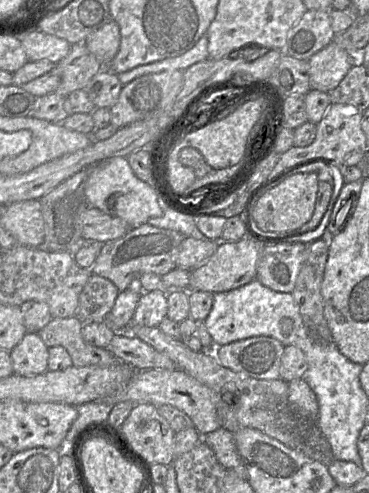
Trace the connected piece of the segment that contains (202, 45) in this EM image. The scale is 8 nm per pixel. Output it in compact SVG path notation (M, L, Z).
M203 35L198 42L182 55L163 59L146 65L141 65L127 72L118 73L117 77L126 85L141 76L164 71L186 70L192 65L208 58L208 37Z

